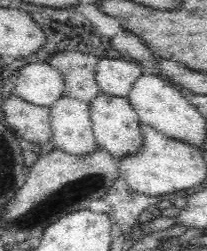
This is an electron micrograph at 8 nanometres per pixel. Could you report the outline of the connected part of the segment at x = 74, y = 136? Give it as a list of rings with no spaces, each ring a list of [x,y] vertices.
[[[63,95],[49,109],[50,139],[56,147],[69,155],[87,155],[95,149],[97,143],[87,103]]]

